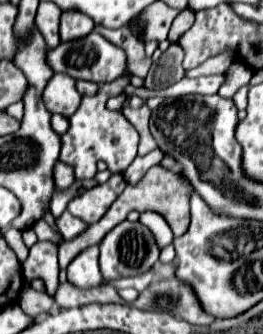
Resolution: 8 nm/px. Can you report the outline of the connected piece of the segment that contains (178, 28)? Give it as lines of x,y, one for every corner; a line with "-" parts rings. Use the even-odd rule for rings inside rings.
180,16
179,18
177,18
173,22
170,28
170,31
168,34
168,40
171,43
176,42
184,34
187,23
189,26
189,24
191,24
191,21
192,21
192,25
193,25
194,20
195,20
195,16

